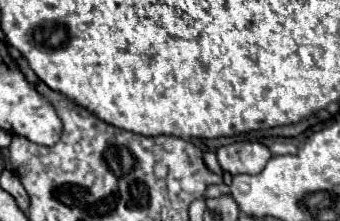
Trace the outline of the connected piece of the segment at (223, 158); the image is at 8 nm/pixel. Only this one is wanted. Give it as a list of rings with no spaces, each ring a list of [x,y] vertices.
[[[239,141],[217,149],[217,159],[225,171],[237,173],[257,173],[271,159],[269,147],[259,141]]]

